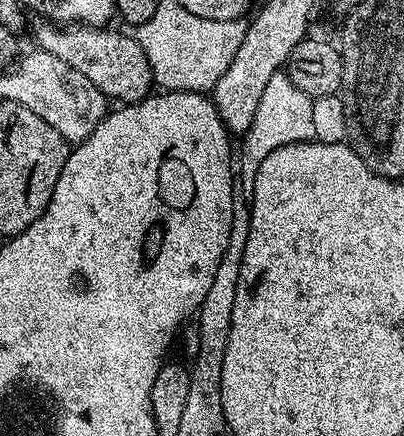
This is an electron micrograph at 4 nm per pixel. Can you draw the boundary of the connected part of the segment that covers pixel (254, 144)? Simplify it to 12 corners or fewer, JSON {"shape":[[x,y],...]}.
{"shape":[[285,72],[268,80],[242,142],[241,189],[264,156],[316,139],[309,98]]}

